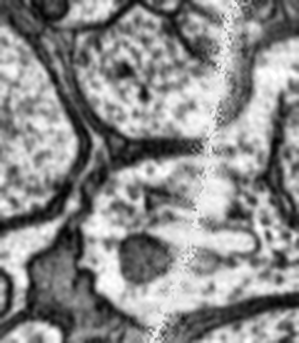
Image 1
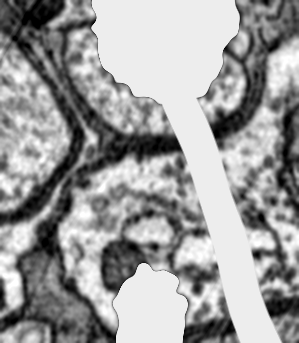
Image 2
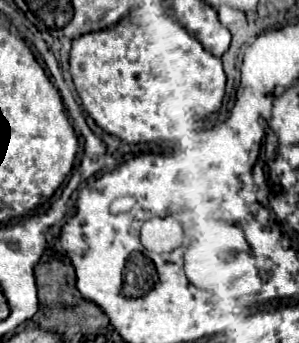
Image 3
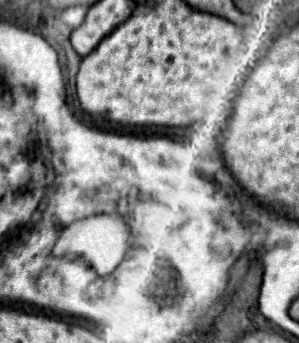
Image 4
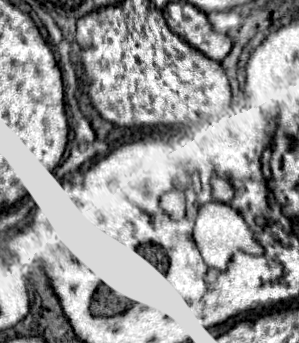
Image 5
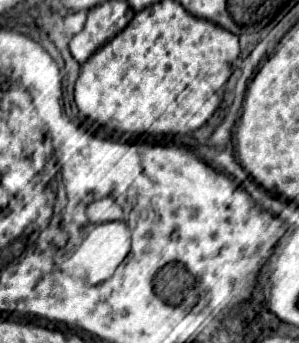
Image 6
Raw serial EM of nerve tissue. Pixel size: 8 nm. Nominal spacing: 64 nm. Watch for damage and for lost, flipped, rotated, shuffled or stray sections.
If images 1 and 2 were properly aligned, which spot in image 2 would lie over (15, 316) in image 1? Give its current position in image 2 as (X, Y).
(11, 312)

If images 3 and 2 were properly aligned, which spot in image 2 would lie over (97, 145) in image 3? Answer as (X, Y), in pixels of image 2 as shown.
(90, 138)

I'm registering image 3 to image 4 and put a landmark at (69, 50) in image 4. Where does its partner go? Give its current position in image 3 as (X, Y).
(230, 49)

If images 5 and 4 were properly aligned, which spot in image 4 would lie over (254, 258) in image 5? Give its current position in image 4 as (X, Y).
(68, 264)

